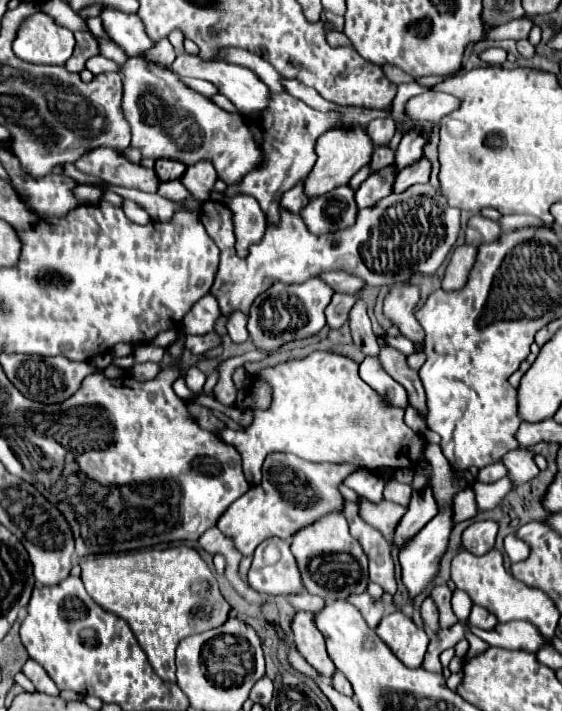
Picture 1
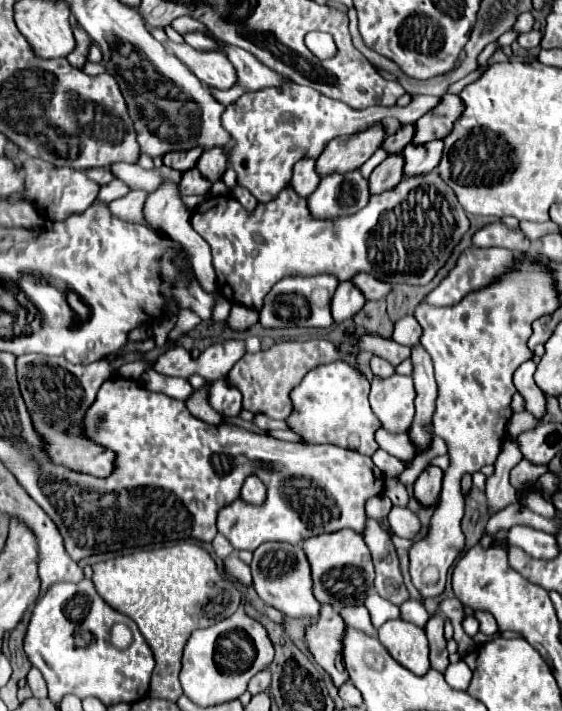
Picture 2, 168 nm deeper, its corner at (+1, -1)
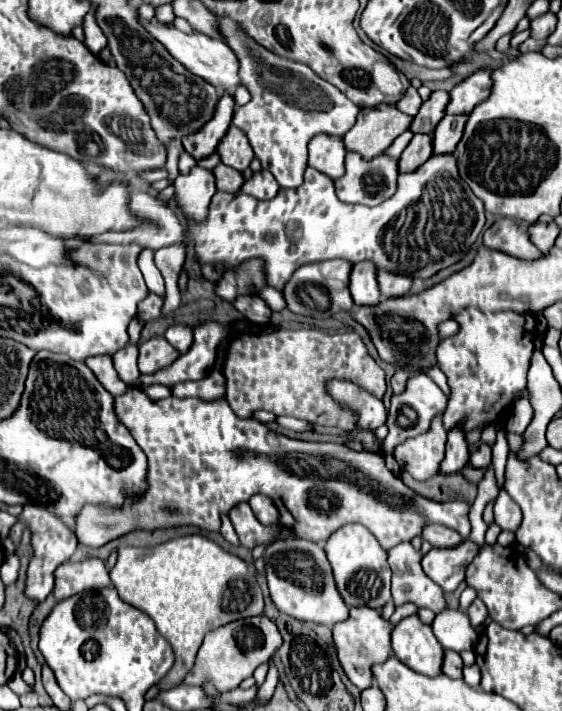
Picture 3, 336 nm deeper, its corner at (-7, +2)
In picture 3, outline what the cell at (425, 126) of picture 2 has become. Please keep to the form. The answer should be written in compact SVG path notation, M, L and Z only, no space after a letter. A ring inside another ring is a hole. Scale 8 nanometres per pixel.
M476 70L450 92L450 104L446 114L470 114L480 102L490 96L492 86L492 70Z

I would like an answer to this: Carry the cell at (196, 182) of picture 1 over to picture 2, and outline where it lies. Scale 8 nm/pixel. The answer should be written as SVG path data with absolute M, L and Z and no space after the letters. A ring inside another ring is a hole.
M218 147L216 149L208 149L198 159L196 169L202 173L202 177L206 177L208 181L216 183L222 177L224 169L226 169L226 159L228 159L228 155L226 155L224 149L218 149Z

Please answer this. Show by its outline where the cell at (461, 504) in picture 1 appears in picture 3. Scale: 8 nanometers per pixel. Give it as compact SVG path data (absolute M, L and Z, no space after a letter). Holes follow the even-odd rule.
M482 444L470 456L470 464L476 468L486 468L486 466L490 466L490 462L492 462L492 446L490 444Z

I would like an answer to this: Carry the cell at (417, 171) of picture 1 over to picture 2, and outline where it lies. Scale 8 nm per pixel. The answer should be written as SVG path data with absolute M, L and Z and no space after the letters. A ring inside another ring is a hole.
M430 141L426 145L408 145L402 155L404 155L404 177L418 177L430 173L440 157L442 157L442 141Z

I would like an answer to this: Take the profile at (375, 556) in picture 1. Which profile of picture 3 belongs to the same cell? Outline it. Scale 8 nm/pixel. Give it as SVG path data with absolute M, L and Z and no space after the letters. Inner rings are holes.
M408 542L388 550L388 564L392 568L392 598L396 606L412 602L418 608L428 608L438 614L446 610L448 604L442 588L426 578L420 558L422 554Z

